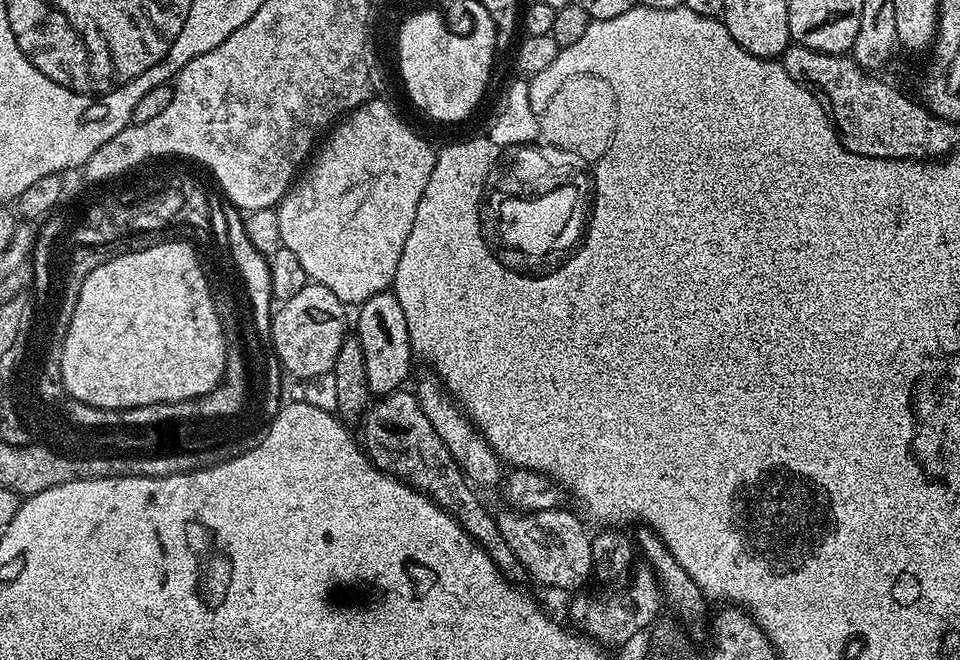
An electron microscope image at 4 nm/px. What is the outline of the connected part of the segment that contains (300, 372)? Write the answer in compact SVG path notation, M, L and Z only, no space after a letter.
M311 282L294 297L283 301L271 313L273 350L281 369L285 373L293 372L300 380L312 380L315 376L327 377L346 338L344 312L345 305L341 304L337 296L330 294L326 286Z

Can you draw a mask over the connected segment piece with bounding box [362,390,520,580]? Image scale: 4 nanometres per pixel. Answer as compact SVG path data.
M397 390L389 396L373 399L362 417L362 447L372 459L372 465L430 497L437 506L460 523L466 534L470 534L478 542L492 544L492 548L496 548L496 552L492 552L492 556L496 556L496 564L500 564L500 568L504 568L508 576L516 576L516 580L520 580L520 564L516 564L516 560L512 560L512 552L504 548L506 538L502 538L498 530L495 515L484 509L483 502L472 489L475 487L458 466L458 462L454 462L446 442L438 438L438 430L430 426L430 418L426 418L415 395L411 391L404 391Z

